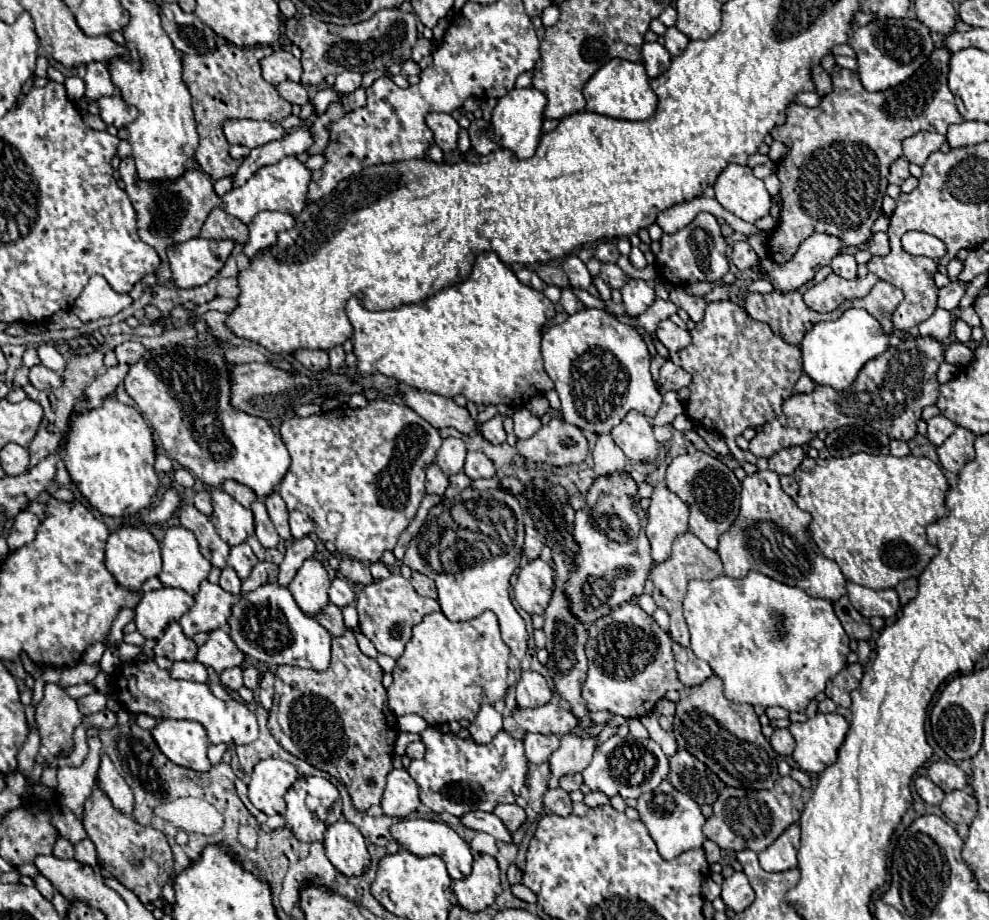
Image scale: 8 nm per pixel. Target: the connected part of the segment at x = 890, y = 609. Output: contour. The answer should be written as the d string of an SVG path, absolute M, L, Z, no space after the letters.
M848 583L848 597L854 605L854 609L864 615L864 617L894 617L900 609L898 603L898 593L894 589L884 589L884 591L874 591L856 583Z

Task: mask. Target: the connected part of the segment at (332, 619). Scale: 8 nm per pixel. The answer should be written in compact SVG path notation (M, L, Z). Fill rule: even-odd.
M328 605L322 613L318 613L316 615L316 621L322 625L322 627L326 627L334 637L340 637L340 635L344 635L346 633L346 625L344 625L344 621L342 621L342 609L340 607L336 607L336 605Z

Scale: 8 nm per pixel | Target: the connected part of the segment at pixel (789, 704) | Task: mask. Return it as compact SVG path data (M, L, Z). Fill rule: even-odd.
M750 571L744 579L720 575L712 581L692 581L684 599L684 617L690 627L690 649L722 679L724 695L734 703L778 705L804 713L806 705L824 691L826 681L844 669L846 655L850 653L850 639L834 615L830 601L814 599L806 591L778 583L758 571Z

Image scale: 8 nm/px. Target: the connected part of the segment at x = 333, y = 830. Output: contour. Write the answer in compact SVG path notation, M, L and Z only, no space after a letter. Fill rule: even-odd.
M336 821L324 835L326 857L346 877L362 875L370 869L370 853L362 833L348 821Z

